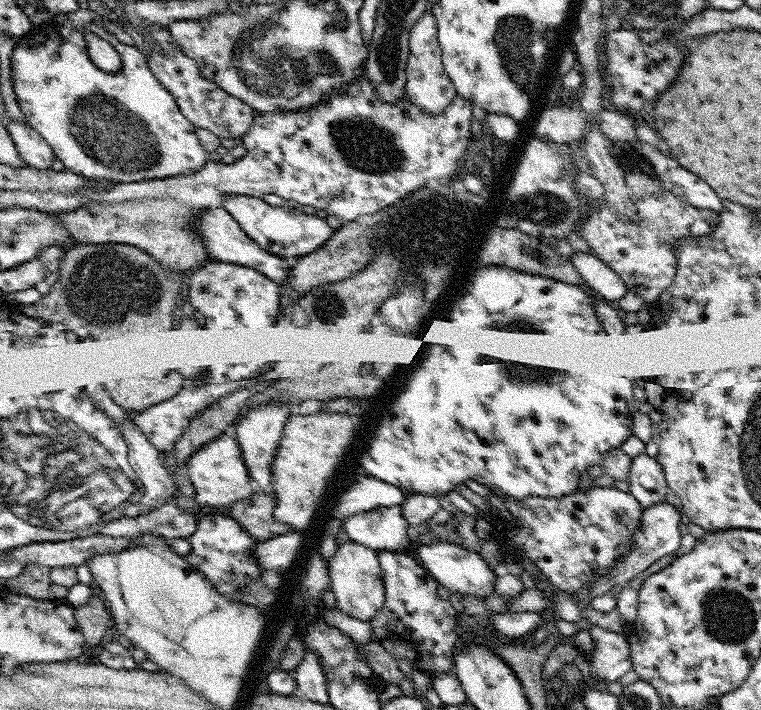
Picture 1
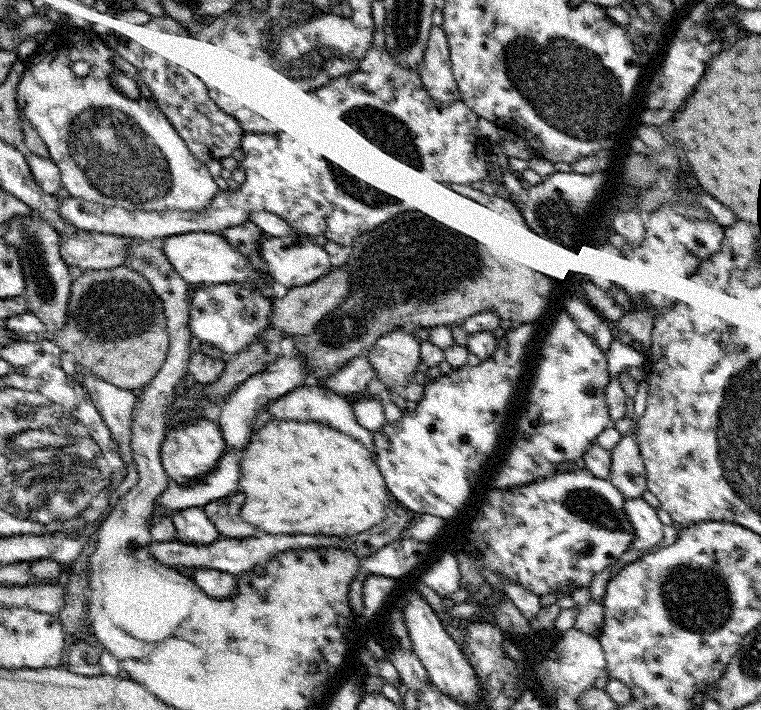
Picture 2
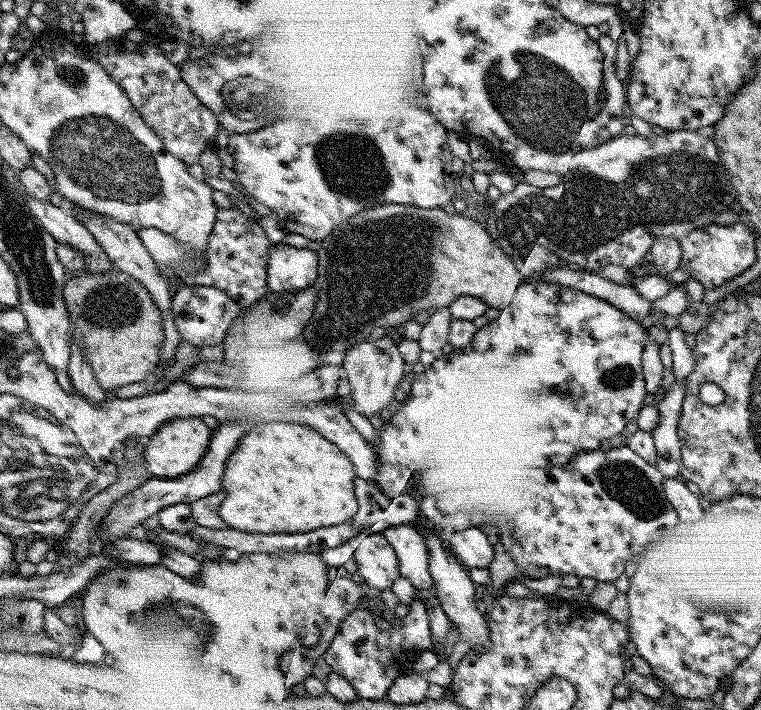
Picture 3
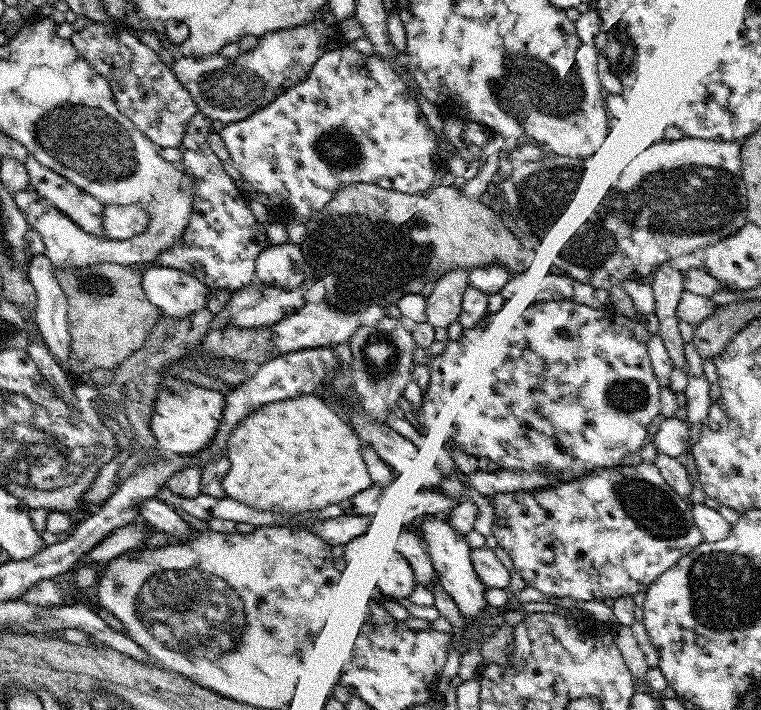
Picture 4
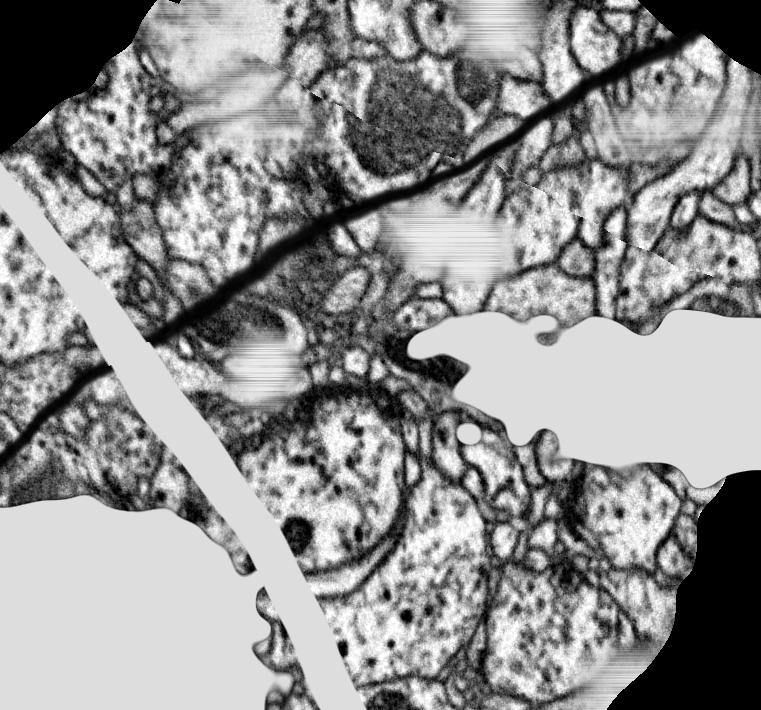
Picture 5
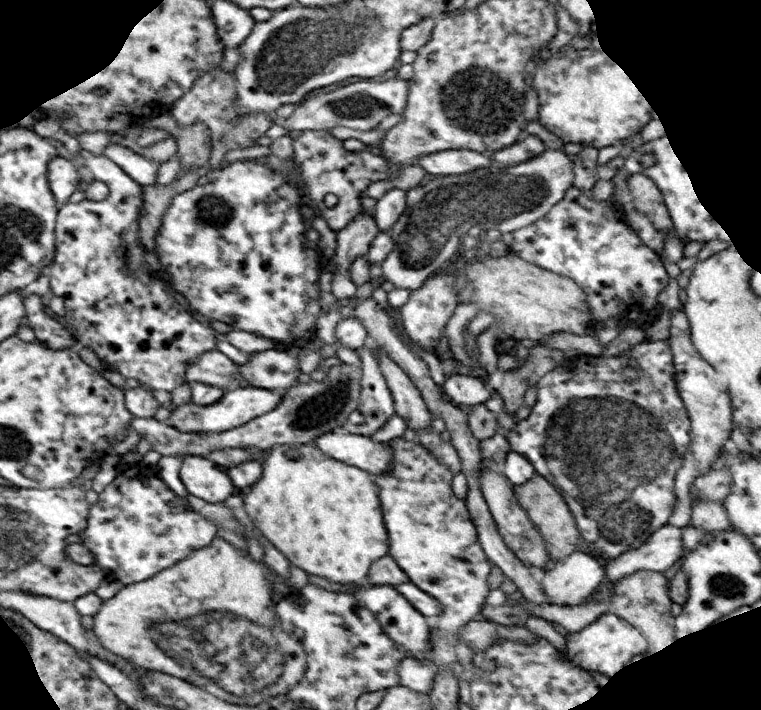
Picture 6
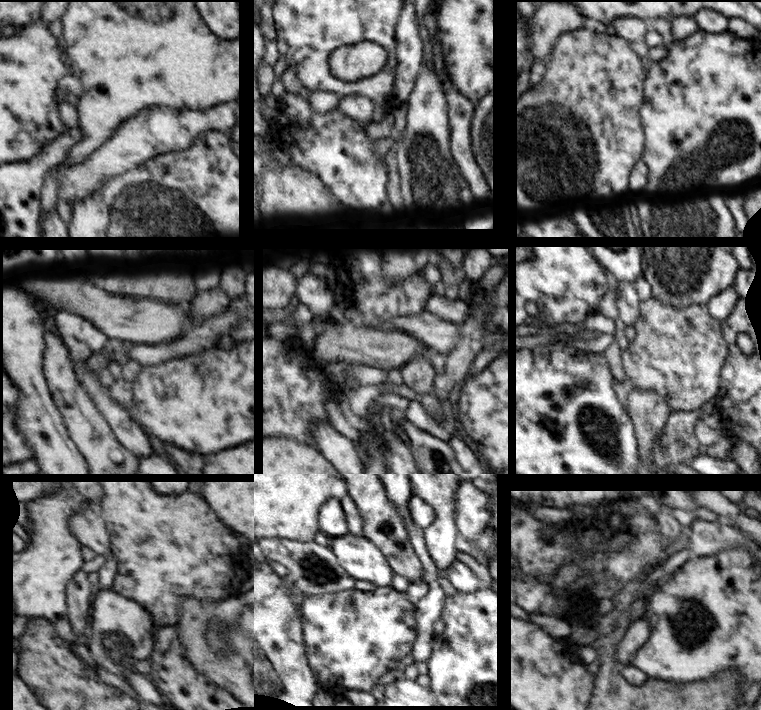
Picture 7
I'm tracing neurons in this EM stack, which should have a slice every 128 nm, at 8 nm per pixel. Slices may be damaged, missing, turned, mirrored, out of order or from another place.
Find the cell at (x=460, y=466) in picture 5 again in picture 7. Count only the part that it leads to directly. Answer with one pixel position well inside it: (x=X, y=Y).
(x=473, y=509)

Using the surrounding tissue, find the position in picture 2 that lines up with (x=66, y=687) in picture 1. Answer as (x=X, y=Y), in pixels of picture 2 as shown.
(x=46, y=696)

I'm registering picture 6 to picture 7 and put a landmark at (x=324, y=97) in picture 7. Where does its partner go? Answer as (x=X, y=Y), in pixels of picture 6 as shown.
(x=635, y=243)

